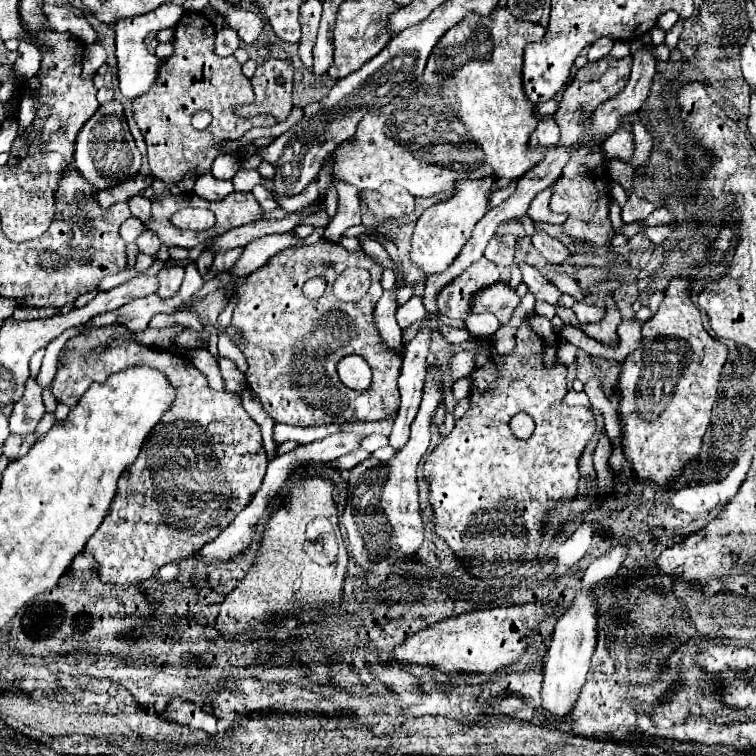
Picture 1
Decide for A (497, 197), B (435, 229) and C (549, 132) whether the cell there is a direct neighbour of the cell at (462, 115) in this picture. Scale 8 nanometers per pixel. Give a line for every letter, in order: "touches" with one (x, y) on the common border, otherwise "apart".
A: touches (507, 185)
B: touches (477, 178)
C: touches (529, 140)

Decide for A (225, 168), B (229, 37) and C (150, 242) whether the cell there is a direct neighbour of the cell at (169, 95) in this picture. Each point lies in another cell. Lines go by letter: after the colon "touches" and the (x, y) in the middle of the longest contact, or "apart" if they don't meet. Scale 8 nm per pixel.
A: touches (212, 161)
B: touches (215, 51)
C: apart

